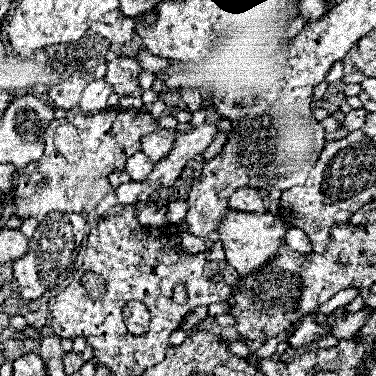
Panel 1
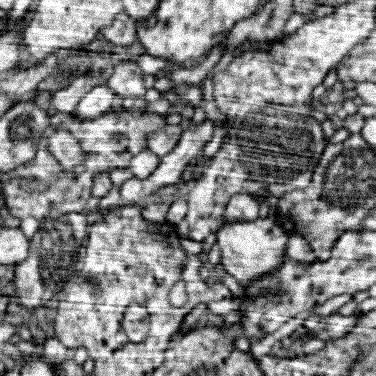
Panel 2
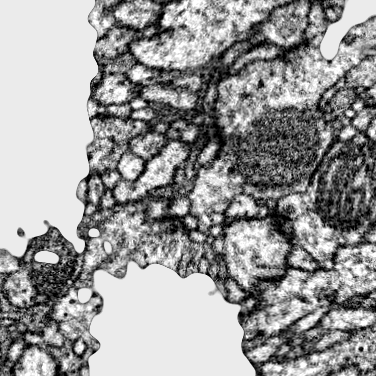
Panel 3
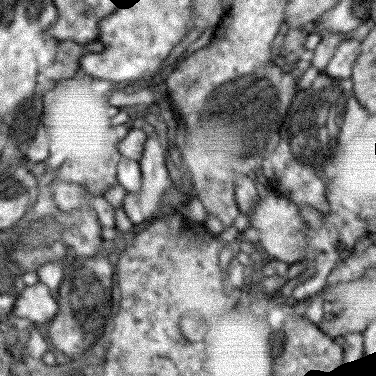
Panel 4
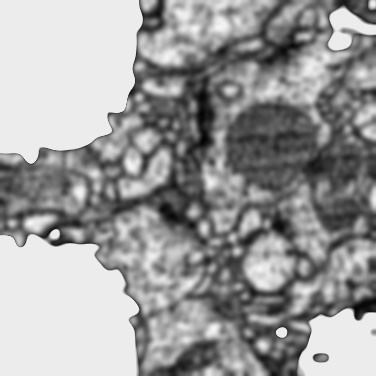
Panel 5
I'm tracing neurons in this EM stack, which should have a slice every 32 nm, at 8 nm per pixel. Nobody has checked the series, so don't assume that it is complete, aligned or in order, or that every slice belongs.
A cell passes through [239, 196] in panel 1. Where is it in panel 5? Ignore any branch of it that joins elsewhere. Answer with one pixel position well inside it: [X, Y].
[252, 221]

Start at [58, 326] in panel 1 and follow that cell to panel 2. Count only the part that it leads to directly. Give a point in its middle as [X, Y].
[127, 260]

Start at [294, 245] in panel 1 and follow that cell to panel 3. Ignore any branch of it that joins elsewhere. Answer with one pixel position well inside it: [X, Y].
[301, 261]

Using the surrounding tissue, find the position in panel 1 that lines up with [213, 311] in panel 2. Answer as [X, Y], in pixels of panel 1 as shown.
[214, 312]

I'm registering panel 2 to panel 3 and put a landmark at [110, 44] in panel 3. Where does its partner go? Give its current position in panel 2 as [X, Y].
[121, 32]

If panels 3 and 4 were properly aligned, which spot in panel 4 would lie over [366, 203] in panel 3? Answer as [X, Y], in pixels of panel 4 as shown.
[332, 133]

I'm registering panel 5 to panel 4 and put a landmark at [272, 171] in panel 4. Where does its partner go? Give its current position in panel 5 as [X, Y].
[287, 207]

